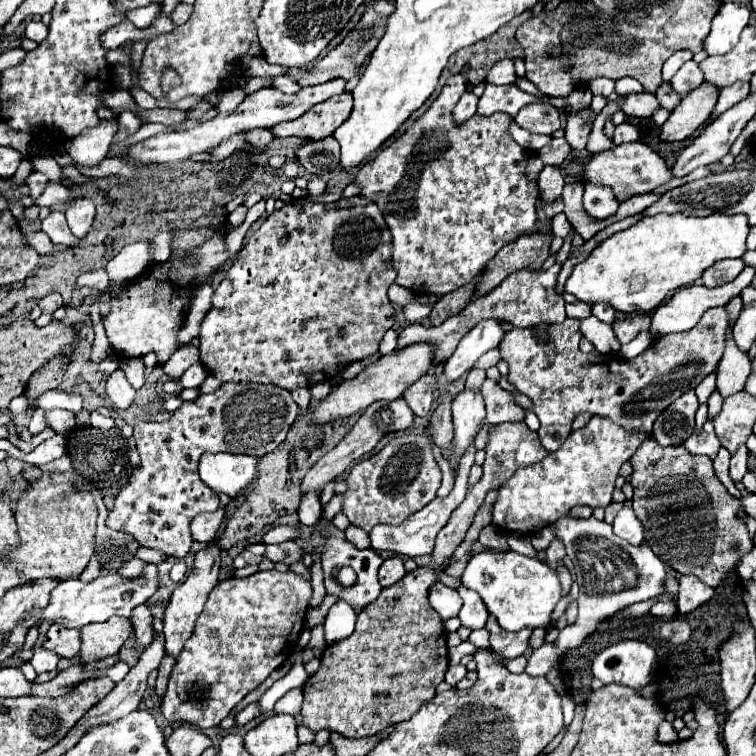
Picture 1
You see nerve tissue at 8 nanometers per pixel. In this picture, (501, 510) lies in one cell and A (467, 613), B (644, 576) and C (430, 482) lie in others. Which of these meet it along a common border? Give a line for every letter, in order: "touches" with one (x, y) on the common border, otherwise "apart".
A: apart
B: touches (560, 518)
C: apart

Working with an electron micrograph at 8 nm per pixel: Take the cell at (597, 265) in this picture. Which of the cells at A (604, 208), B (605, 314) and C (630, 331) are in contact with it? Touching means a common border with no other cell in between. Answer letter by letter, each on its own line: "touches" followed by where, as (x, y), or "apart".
A: apart
B: touches (607, 302)
C: touches (639, 313)

